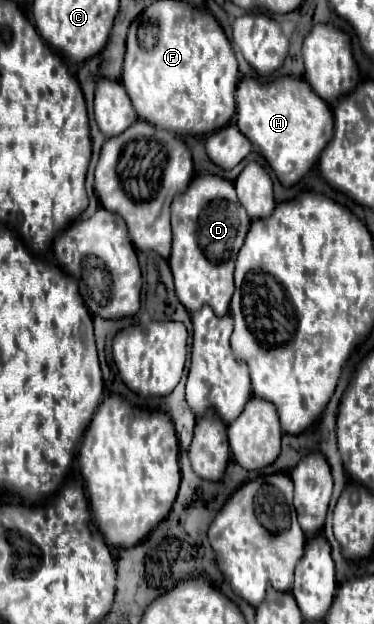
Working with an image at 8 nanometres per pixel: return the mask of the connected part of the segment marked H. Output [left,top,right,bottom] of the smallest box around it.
[236,76,334,186]

